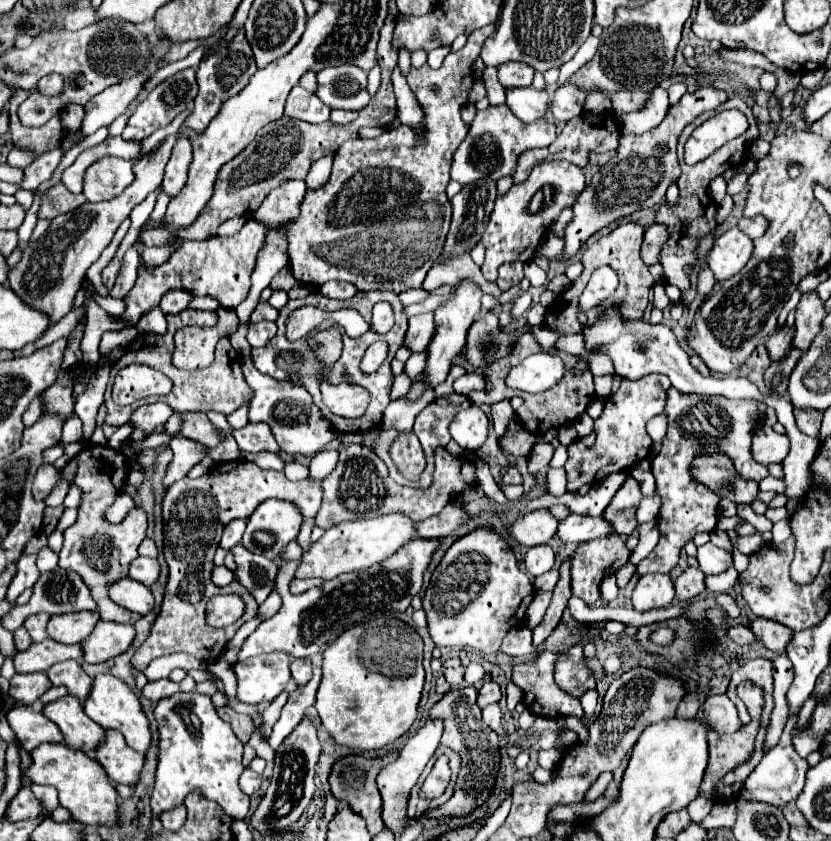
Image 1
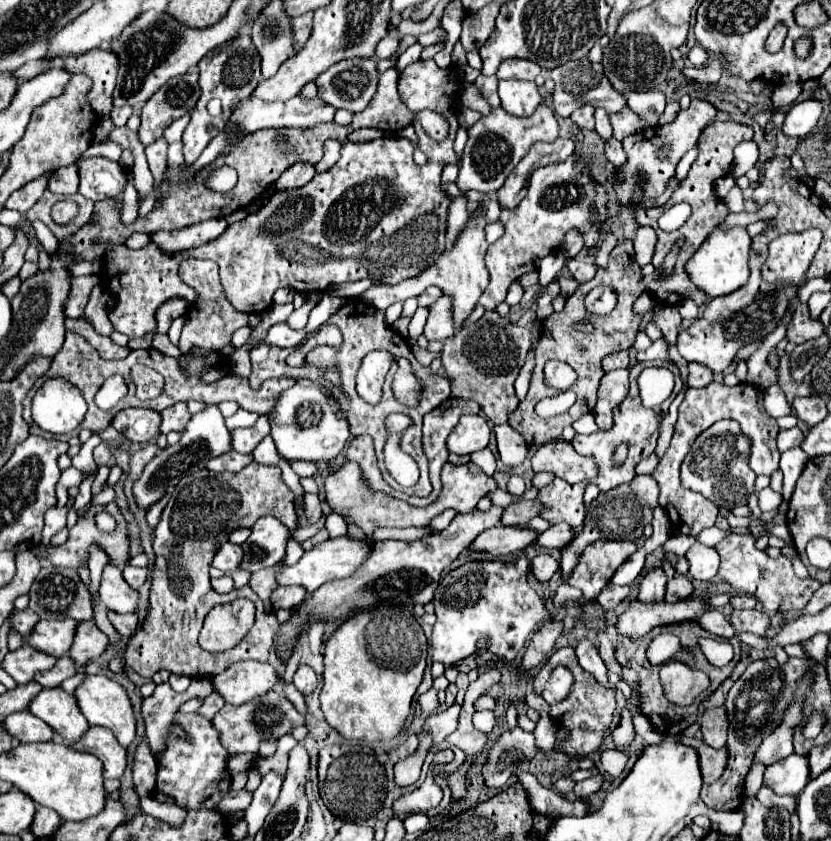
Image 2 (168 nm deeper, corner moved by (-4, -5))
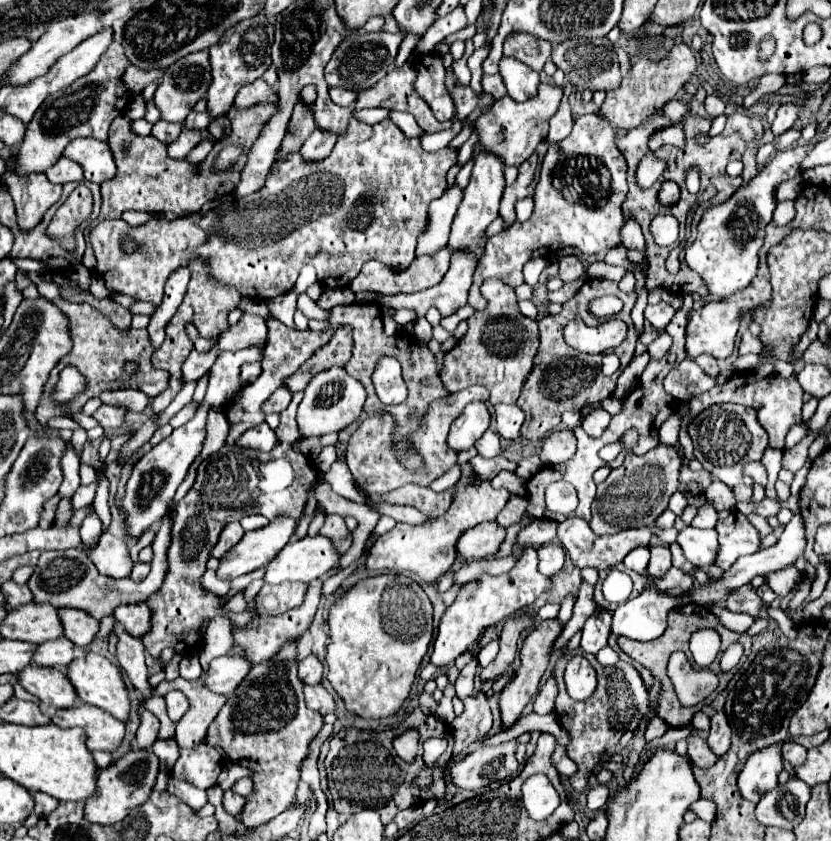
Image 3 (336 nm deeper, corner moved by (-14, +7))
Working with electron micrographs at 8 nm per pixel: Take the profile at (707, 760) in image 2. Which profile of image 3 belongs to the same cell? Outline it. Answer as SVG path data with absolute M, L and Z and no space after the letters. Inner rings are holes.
M690 734L686 740L688 740L688 756L694 762L694 766L700 766L700 768L714 766L714 762L718 760L718 756L710 750L708 742L702 736Z

